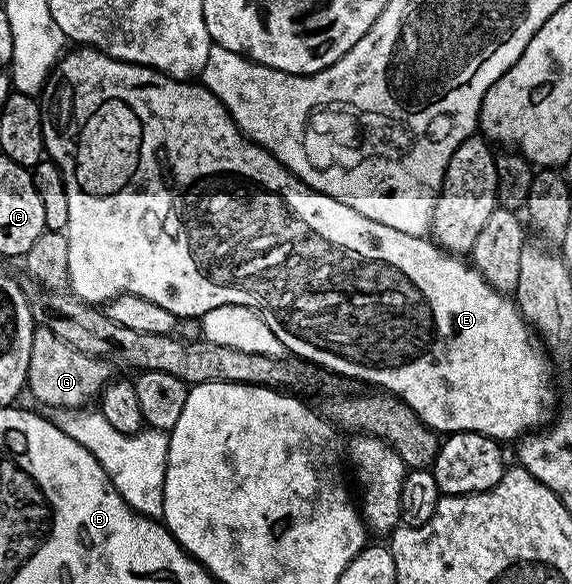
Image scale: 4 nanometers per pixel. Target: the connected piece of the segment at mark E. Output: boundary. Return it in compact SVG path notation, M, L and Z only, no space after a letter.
M78 46L73 50L75 52L67 51L51 71L44 89L45 95L50 95L50 105L45 105L42 122L45 155L61 170L68 194L65 234L71 293L84 303L97 306L105 305L107 300L122 292L136 294L148 298L148 302L156 302L156 306L168 310L176 318L201 318L208 310L216 310L216 306L244 306L258 313L268 330L272 330L275 341L281 347L283 344L291 357L309 360L339 377L351 376L354 380L363 380L366 383L363 385L400 397L439 434L483 432L499 442L514 442L547 423L550 407L554 404L554 388L550 385L551 357L541 339L536 338L530 325L523 320L513 299L488 286L473 264L461 255L445 252L433 239L392 230L392 226L384 226L384 222L372 222L372 218L364 218L360 210L352 210L352 206L344 206L344 202L308 187L299 176L289 172L273 152L254 143L234 123L222 100L201 83L173 80L155 68L114 60L96 48Z

